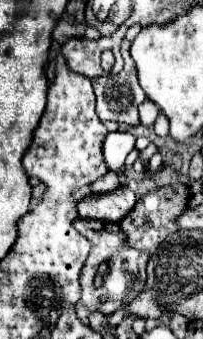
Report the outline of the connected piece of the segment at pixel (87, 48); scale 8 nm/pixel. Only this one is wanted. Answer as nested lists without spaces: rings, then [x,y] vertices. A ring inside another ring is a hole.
[[[115,31],[111,37],[101,37],[99,41],[71,39],[65,45],[61,45],[65,65],[73,73],[81,73],[87,77],[107,75],[101,69],[101,53],[111,47],[113,47],[113,51],[119,51],[119,43],[123,37],[125,37],[125,31]]]

